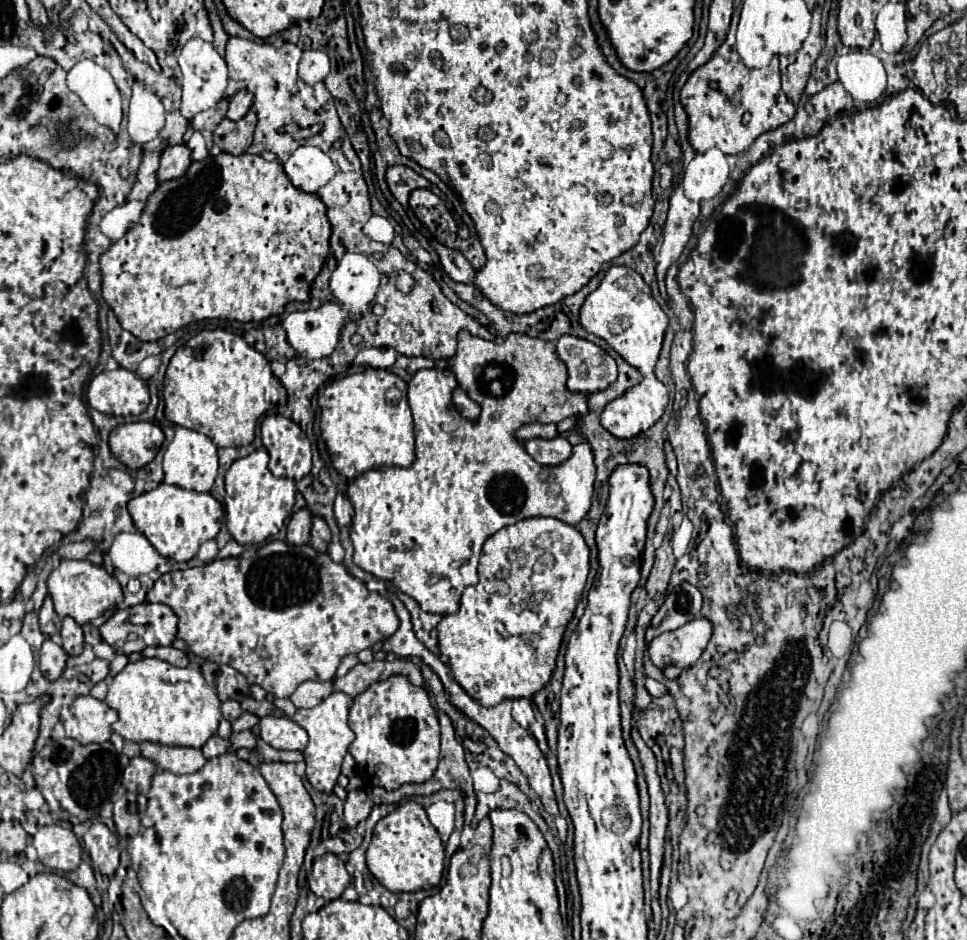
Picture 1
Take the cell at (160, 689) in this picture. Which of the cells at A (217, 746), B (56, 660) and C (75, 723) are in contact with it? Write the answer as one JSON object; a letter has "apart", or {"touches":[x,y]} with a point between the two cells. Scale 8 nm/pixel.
{"A":{"touches":[208,739]},"B":"apart","C":{"touches":[116,713]}}

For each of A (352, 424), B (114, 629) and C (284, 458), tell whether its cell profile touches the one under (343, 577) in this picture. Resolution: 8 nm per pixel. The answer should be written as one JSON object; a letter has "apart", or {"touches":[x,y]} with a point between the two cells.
{"A":"apart","B":{"touches":[172,609]},"C":"apart"}

